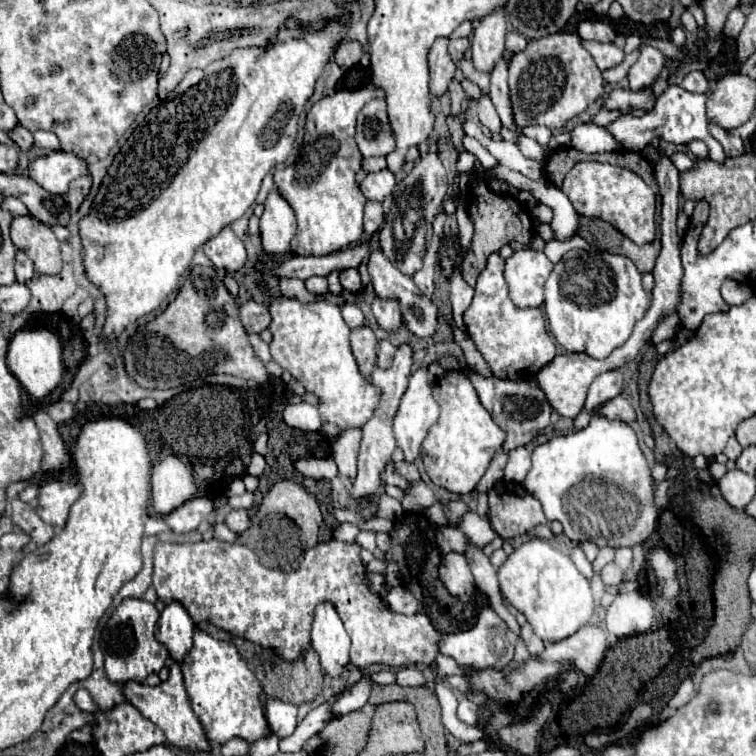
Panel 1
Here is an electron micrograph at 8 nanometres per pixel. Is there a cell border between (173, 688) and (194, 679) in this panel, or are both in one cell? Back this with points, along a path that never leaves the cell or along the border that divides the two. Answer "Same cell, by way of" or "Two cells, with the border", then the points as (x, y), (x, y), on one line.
Two cells, with the border (181, 663), (184, 685), (189, 697), (191, 710), (193, 710), (199, 722), (203, 725), (203, 730), (210, 741)

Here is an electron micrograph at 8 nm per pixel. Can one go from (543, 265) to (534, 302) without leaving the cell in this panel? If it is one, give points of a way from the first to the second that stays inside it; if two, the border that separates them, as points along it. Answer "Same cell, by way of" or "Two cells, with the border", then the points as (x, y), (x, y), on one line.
Same cell, by way of (530, 280)

